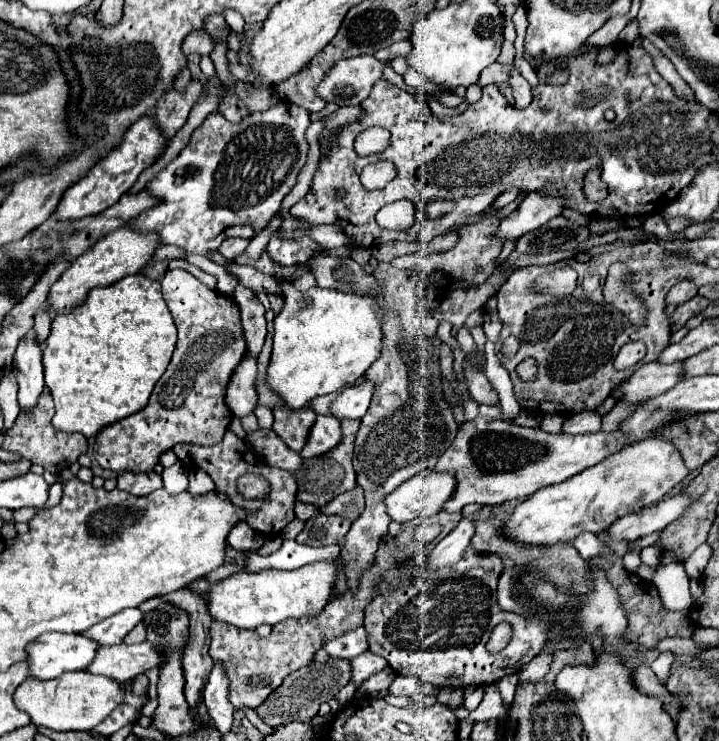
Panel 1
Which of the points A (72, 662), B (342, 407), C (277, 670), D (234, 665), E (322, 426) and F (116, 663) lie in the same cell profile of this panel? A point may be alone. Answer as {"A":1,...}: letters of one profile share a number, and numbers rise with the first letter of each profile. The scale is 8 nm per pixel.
{"A":1,"B":2,"C":3,"D":3,"E":4,"F":5}

